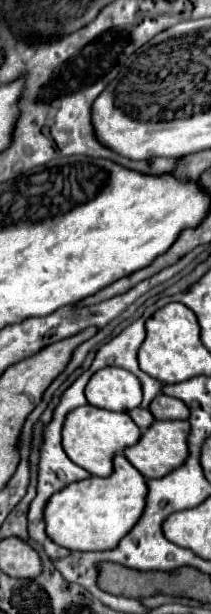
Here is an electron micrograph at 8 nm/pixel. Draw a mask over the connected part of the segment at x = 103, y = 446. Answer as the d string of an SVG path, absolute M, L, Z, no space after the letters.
M81 405L73 409L67 415L63 425L63 449L67 457L79 467L87 469L91 475L99 475L99 477L111 475L113 457L125 451L127 447L131 447L133 443L137 443L139 437L141 437L141 431L133 423L129 413L123 413L123 411L113 413L107 409L99 409L95 405Z

